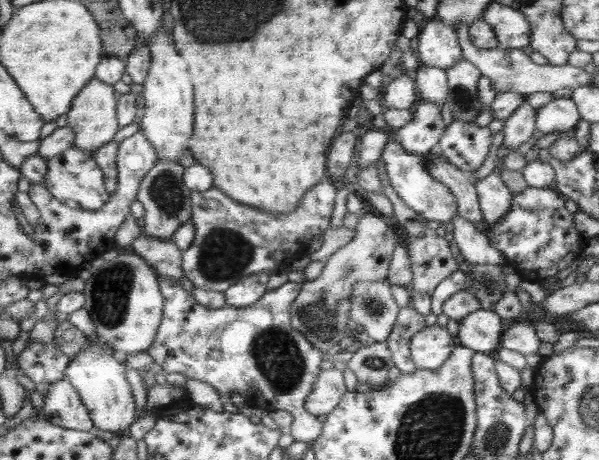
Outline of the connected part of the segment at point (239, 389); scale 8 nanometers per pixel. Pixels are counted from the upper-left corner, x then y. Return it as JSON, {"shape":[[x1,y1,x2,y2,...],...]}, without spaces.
{"shape":[[160,275,160,284,163,287,164,296,167,297,167,304,165,307,165,318,162,326,160,326,159,335,156,338,155,346,150,348,148,352,156,359,156,363,161,365,164,368,165,372,180,372,182,375,185,375,189,378,194,378,196,380,202,380,208,384,212,384,212,387,216,387,222,395,224,404,228,406,232,402,232,398,236,394,241,394,243,397,252,398,254,400,254,406,260,406,268,412,274,410,287,410,295,416,295,421,293,426,289,429,290,433,294,436,295,440,304,441,304,442,313,442,316,443,317,440,320,440,324,434,324,423,318,420,318,416,314,416,312,412,308,409,307,402,308,397,315,391,316,384,319,382,322,370,322,364,324,364,324,351,317,347,302,331,297,329,292,322,292,316,294,315,294,306,296,299,299,298,300,293,304,290,304,282,292,282,288,281,277,289,270,290,267,292,266,296,249,307,234,307,228,306,224,308,210,308,199,302,199,300,194,296,194,293,191,293,189,290,184,288,178,280,172,280,170,276,161,276]]}

